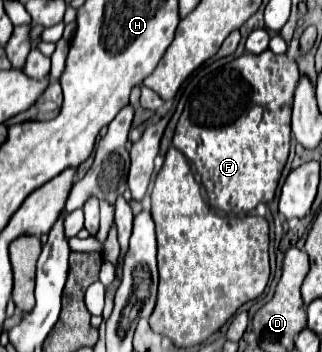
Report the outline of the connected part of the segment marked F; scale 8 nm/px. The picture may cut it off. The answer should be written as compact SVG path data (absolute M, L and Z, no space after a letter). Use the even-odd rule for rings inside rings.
M265 50L261 54L245 52L243 56L221 66L205 64L187 80L187 102L177 122L173 146L181 150L201 174L201 182L213 208L219 208L227 214L241 214L251 212L259 202L273 200L281 170L289 156L291 106L299 78L299 68L293 58Z

